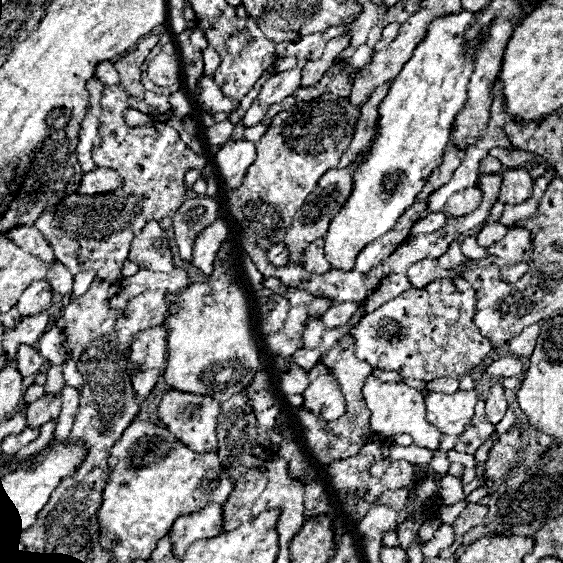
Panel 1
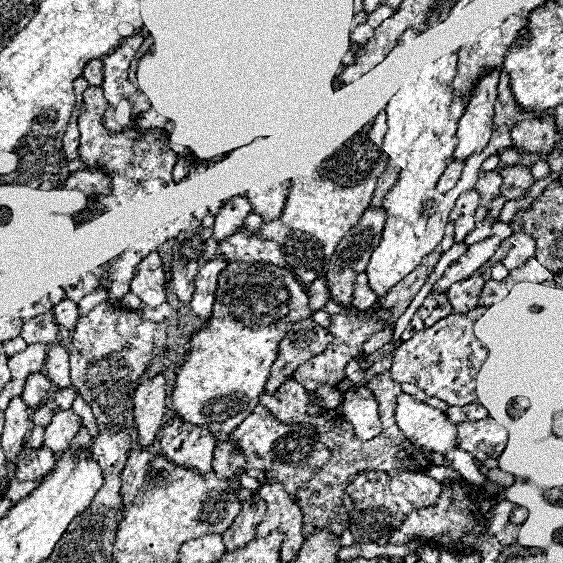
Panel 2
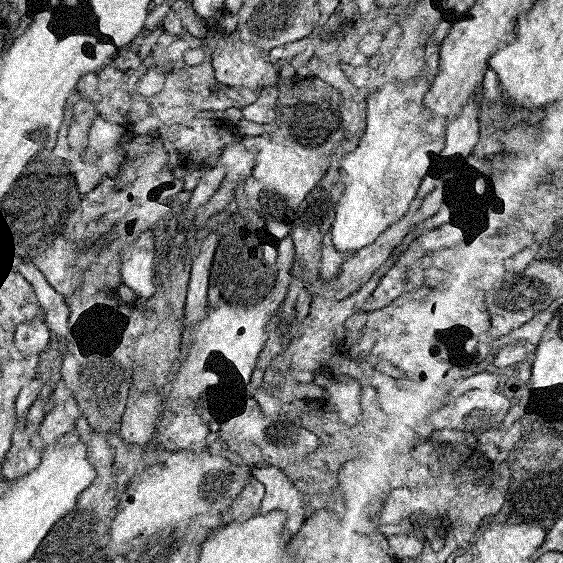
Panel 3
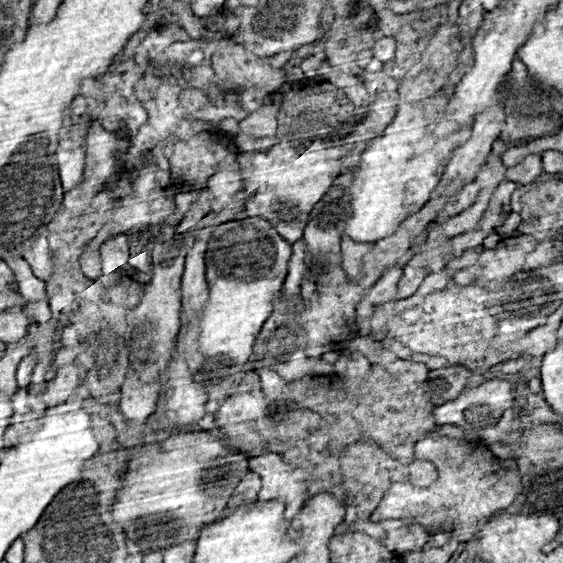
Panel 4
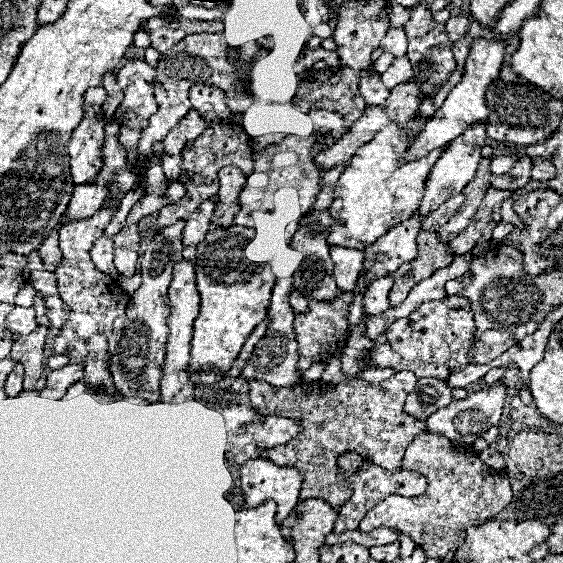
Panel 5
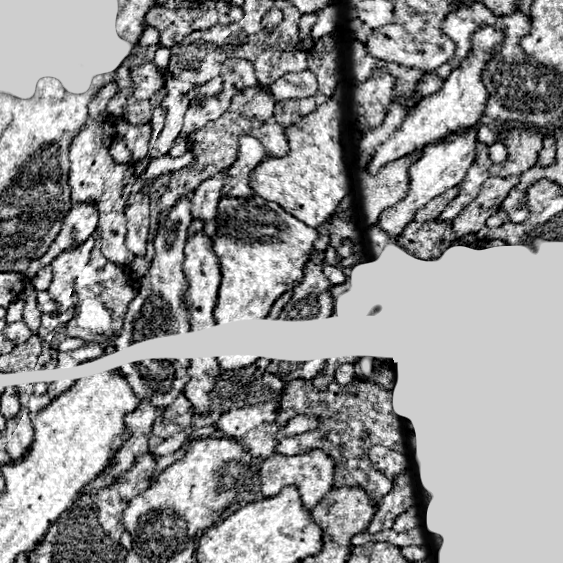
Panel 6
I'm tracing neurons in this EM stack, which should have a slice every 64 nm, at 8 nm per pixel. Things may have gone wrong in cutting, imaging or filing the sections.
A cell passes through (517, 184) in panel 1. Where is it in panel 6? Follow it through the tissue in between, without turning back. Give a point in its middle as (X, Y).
(525, 147)

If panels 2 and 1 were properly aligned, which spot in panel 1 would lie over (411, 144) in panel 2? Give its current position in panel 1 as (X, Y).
(400, 140)

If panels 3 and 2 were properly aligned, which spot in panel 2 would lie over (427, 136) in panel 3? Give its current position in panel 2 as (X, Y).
(442, 138)

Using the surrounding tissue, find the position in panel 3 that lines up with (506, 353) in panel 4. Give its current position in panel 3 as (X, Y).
(498, 346)

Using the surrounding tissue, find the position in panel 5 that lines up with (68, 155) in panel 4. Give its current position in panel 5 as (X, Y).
(79, 147)

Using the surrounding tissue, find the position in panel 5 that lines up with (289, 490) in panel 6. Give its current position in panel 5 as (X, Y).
(267, 498)

